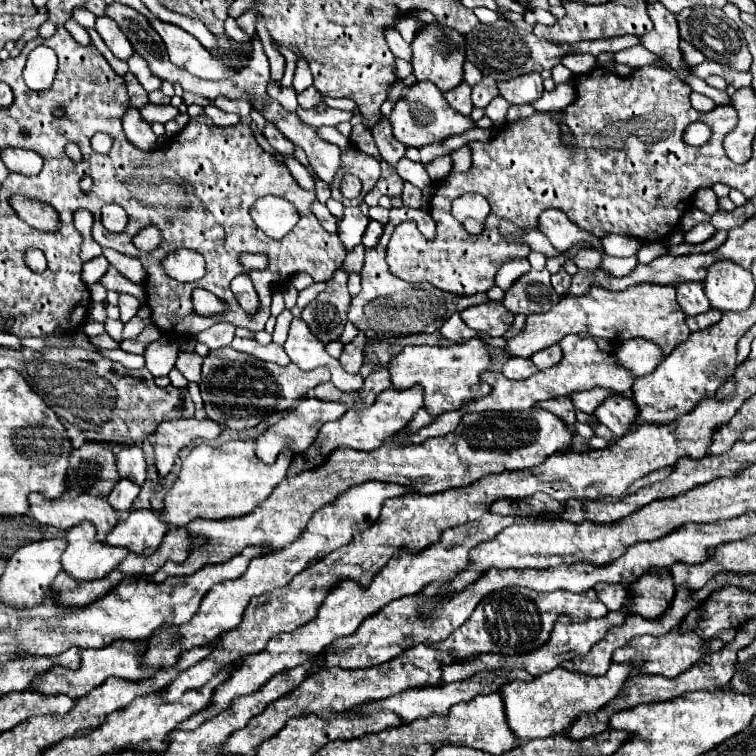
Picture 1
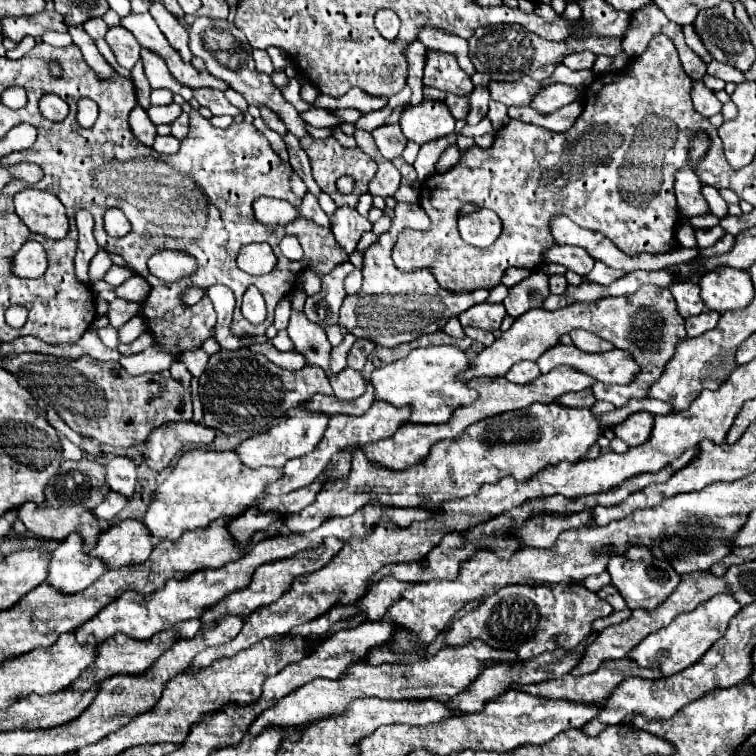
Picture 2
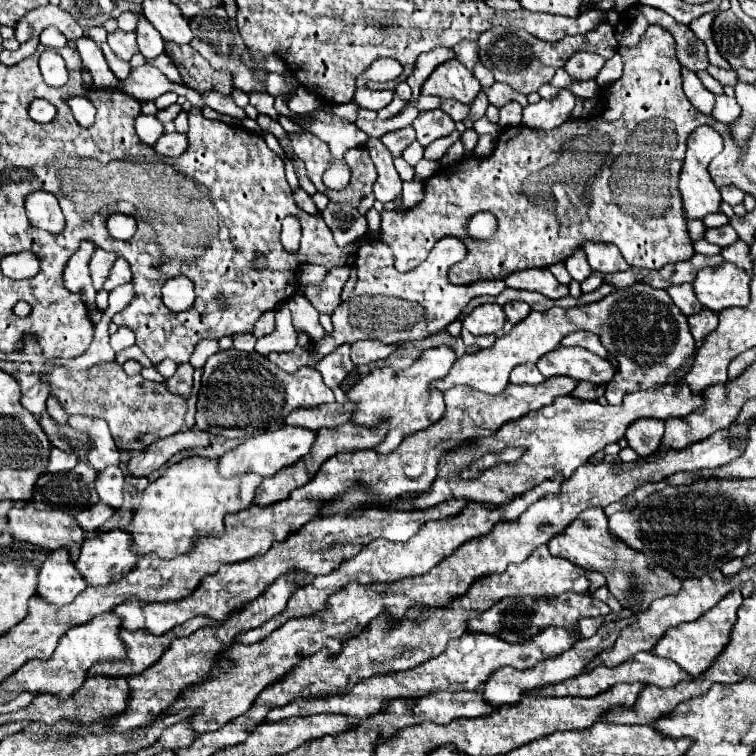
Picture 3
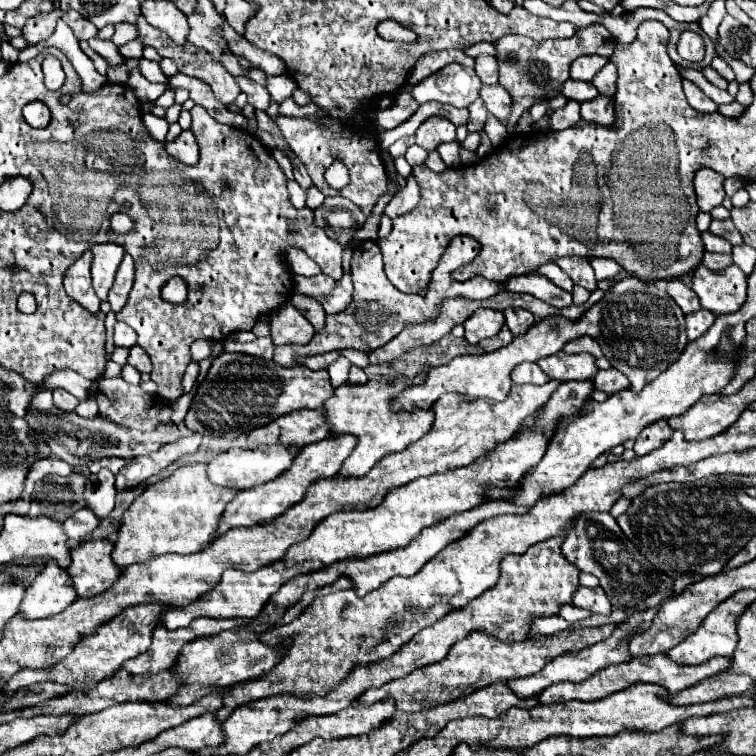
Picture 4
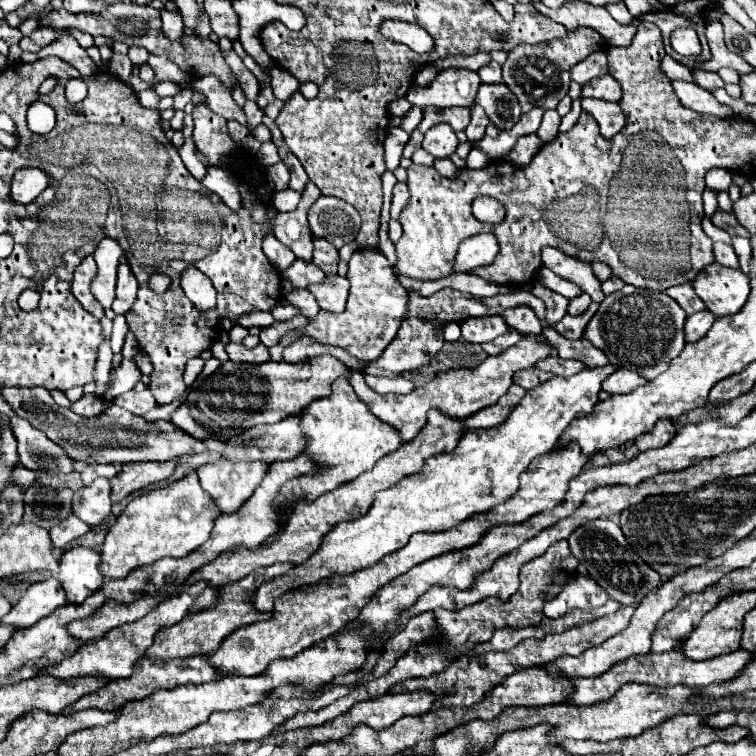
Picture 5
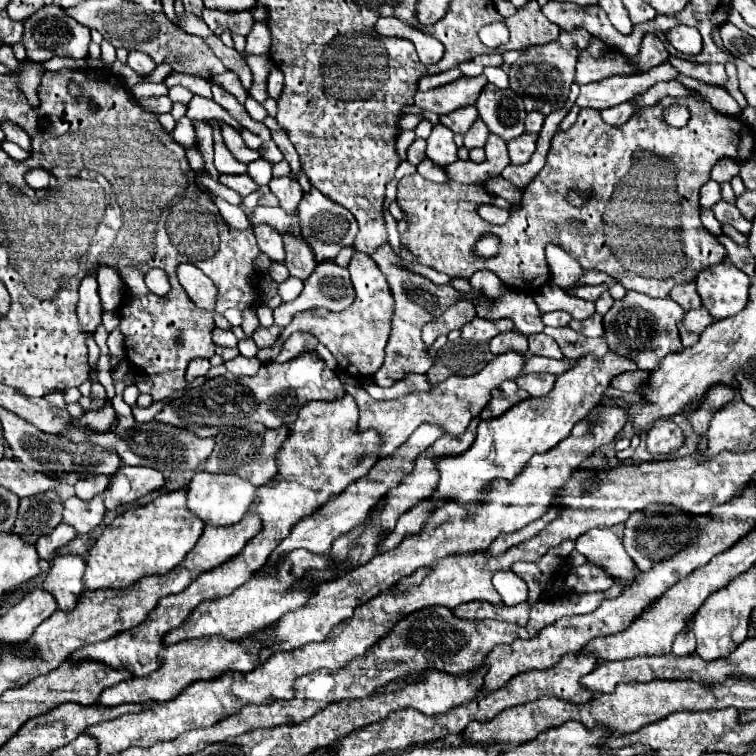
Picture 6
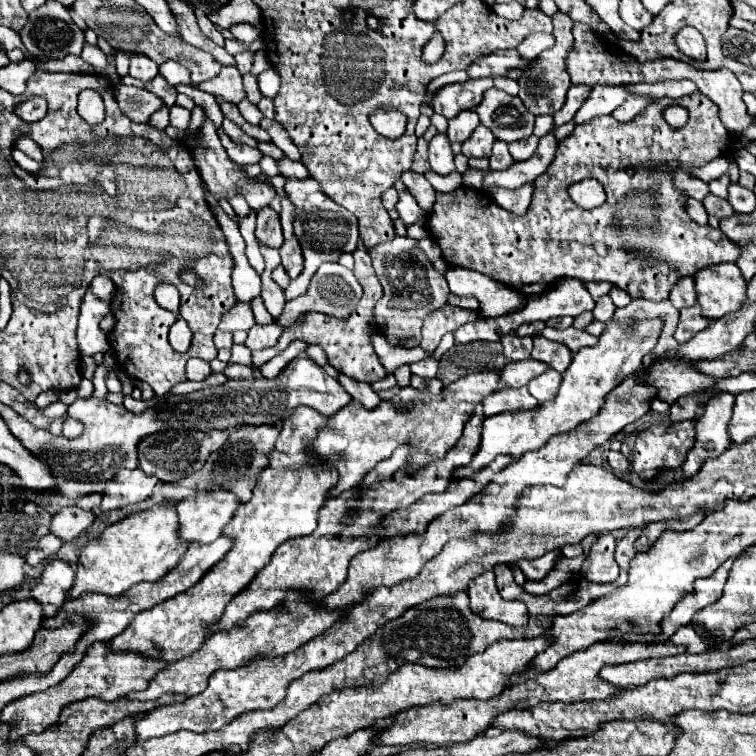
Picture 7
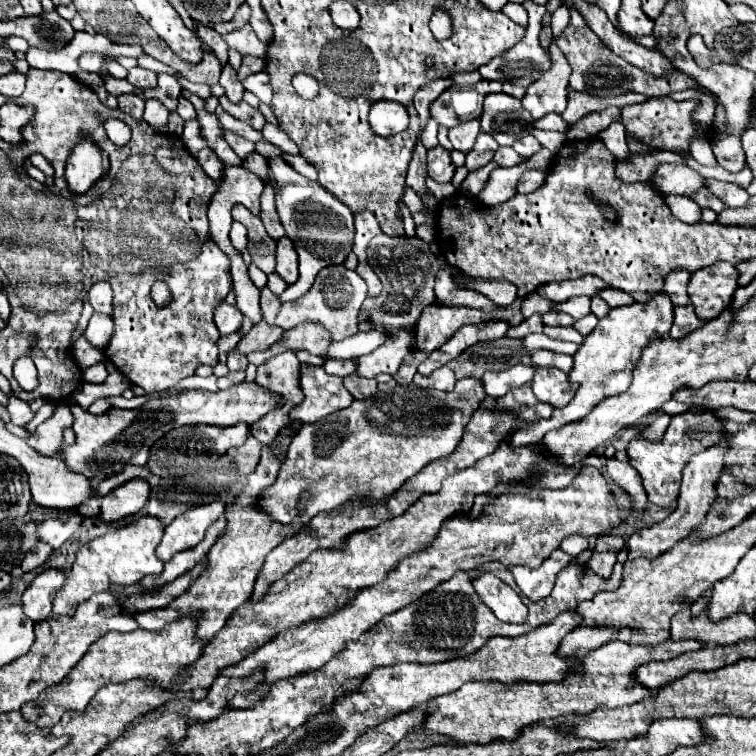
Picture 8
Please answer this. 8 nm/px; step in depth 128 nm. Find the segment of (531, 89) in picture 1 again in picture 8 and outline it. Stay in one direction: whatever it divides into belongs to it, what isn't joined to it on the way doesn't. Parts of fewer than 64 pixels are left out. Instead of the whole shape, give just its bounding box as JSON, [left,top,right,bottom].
[480,94,532,146]

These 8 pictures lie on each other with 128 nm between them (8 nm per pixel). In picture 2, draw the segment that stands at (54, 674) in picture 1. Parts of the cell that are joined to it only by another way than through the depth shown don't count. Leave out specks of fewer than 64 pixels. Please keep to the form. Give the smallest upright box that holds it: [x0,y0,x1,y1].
[70,620,200,692]

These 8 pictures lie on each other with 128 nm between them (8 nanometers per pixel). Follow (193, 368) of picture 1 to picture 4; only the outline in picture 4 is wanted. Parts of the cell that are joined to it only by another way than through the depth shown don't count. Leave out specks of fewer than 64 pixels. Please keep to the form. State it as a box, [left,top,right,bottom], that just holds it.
[192,340,212,362]

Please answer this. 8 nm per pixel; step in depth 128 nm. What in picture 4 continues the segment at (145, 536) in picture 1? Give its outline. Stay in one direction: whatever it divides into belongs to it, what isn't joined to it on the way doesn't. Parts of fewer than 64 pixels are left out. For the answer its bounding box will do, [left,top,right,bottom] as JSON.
[70,538,120,598]

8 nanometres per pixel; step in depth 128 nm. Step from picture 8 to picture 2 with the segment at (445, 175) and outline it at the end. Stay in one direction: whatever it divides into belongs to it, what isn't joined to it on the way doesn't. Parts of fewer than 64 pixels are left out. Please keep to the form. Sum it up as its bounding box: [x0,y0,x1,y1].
[400,98,454,144]

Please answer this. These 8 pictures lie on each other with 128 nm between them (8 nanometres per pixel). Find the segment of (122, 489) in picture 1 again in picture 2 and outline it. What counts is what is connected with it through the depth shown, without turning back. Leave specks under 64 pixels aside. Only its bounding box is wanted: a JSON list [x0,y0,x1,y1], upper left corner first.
[92,492,130,520]

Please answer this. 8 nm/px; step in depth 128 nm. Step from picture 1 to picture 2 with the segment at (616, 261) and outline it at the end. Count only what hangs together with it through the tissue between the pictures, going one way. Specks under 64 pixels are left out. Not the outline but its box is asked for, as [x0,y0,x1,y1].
[586,262,626,284]

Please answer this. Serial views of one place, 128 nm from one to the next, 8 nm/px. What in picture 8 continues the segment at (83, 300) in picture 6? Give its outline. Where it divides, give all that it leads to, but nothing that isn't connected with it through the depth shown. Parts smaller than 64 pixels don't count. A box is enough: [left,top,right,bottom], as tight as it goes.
[72,336,104,370]

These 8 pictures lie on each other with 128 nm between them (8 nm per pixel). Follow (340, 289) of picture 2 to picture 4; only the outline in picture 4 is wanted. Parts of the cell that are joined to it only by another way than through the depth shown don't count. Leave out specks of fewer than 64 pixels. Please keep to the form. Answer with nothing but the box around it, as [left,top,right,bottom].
[294,274,338,302]

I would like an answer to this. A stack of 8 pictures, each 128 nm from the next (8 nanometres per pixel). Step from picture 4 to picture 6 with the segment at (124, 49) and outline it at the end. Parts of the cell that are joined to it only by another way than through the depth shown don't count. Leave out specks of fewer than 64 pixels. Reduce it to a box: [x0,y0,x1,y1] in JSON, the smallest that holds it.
[128,50,156,74]

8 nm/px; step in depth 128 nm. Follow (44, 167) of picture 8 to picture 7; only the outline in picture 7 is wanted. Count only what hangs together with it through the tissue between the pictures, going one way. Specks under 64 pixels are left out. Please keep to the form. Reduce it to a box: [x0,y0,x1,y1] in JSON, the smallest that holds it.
[16,136,42,162]

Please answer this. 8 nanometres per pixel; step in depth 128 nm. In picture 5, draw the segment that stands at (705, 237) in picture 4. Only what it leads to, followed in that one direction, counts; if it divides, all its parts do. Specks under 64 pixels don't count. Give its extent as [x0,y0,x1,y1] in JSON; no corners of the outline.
[702,218,732,244]

